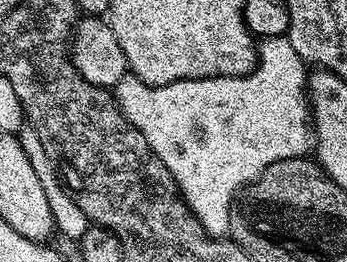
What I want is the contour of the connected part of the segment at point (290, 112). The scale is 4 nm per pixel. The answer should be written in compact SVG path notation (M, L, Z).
M288 36L267 37L257 45L257 66L251 72L242 77L208 77L207 79L183 79L175 83L166 85L148 85L143 83L143 79L127 75L115 87L115 96L118 105L120 105L126 119L140 131L143 139L151 143L151 151L159 155L159 159L171 171L175 183L181 188L181 194L185 197L185 204L188 212L193 213L203 223L205 232L213 238L224 238L229 233L229 224L231 223L231 207L236 201L238 193L246 185L258 177L271 163L279 163L283 159L295 159L296 157L309 157L315 149L315 134L313 132L313 122L311 120L311 106L309 104L309 95L307 92L307 66L305 60L291 47Z

